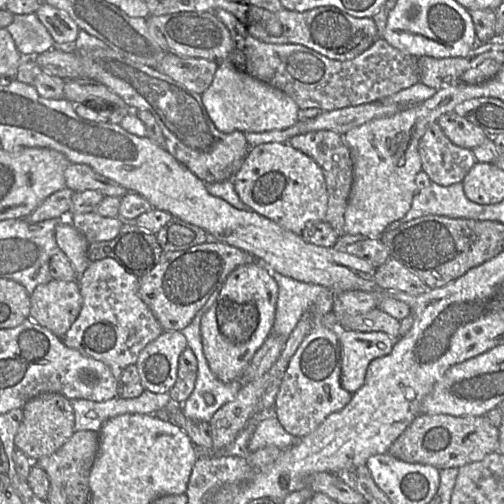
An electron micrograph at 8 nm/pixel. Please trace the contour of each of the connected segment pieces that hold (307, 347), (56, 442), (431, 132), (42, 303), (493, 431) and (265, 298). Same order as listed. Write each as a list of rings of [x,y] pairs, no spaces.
[[[315,324],[291,357],[282,376],[274,412],[282,427],[302,438],[313,432],[330,414],[343,409],[352,394],[340,384],[340,341],[338,330]]]
[[[42,393],[21,408],[23,420],[14,438],[17,449],[23,451],[32,461],[49,456],[63,446],[75,432],[75,415],[71,401],[65,396],[54,393]]]
[[[437,121],[426,128],[418,150],[422,170],[432,182],[441,186],[462,182],[477,163],[473,151],[452,143]]]
[[[51,279],[30,294],[29,319],[49,329],[61,340],[78,317],[82,296],[77,280]]]
[[[419,414],[392,443],[388,453],[401,461],[430,465],[438,470],[460,468],[497,451],[498,439],[498,427],[492,425],[484,415]]]
[[[261,262],[241,265],[233,270],[217,300],[204,314],[200,333],[209,368],[222,382],[242,379],[255,353],[271,334],[278,297],[278,284]]]

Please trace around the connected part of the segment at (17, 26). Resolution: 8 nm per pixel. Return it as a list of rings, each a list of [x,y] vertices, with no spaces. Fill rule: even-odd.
[[[35,13],[14,15],[8,27],[17,50],[25,57],[33,57],[56,47],[56,44]]]

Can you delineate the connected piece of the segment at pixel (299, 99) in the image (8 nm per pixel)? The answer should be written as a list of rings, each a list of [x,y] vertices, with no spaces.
[[[215,10],[213,13],[230,32],[232,41],[231,63],[239,70],[287,94],[301,110],[320,109],[324,112],[382,101],[420,80],[418,57],[391,46],[383,37],[379,37],[357,57],[338,61],[329,59],[300,44],[271,44],[261,41],[251,35],[233,14],[225,10]]]

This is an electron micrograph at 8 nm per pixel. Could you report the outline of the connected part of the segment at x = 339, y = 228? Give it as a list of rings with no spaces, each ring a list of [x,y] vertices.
[[[319,130],[294,136],[287,141],[290,146],[312,158],[321,168],[328,194],[324,221],[329,223],[339,236],[345,234],[345,211],[354,179],[353,160],[344,135],[331,130]]]

